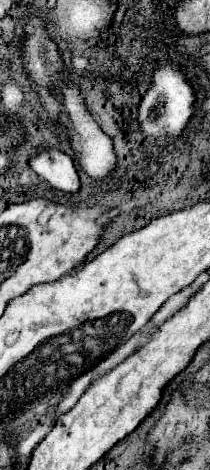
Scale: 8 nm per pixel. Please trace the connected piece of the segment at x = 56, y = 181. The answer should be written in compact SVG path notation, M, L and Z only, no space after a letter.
M40 148L36 154L30 156L28 164L52 188L58 188L64 192L76 192L80 188L73 159L56 148Z

